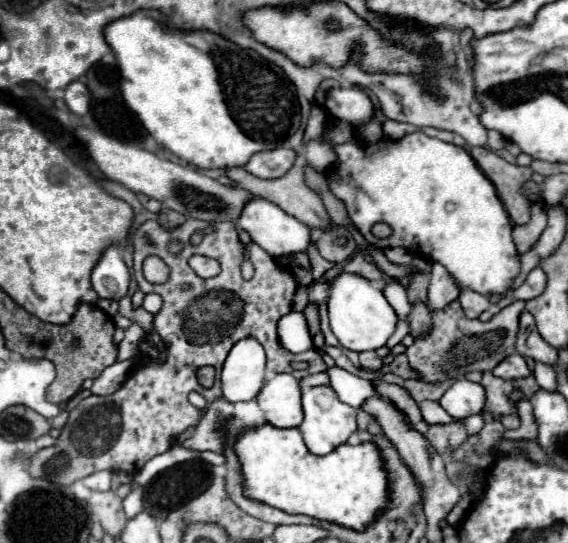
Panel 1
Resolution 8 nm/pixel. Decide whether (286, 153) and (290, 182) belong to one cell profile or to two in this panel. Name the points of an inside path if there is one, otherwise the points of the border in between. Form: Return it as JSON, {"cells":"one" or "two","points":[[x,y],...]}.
{"cells":"two","points":[[244,167],[250,174],[254,174],[258,178],[276,179],[284,176],[298,159]]}

